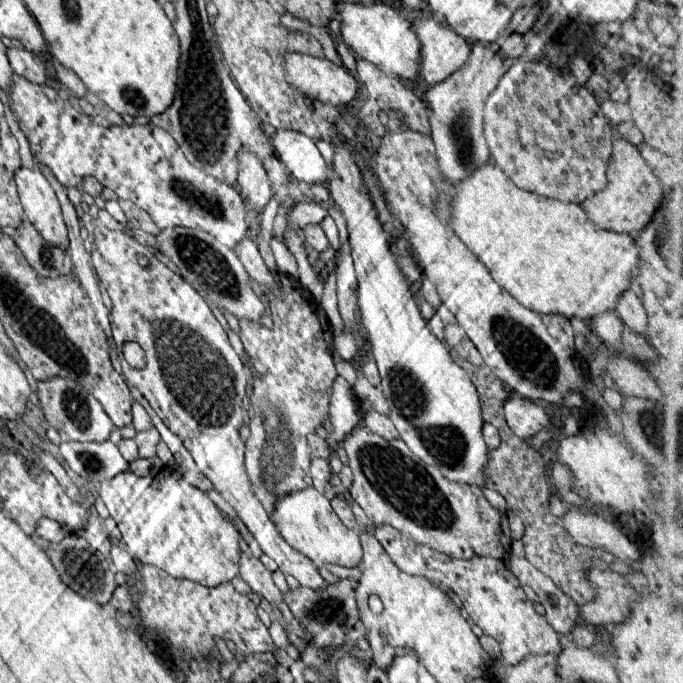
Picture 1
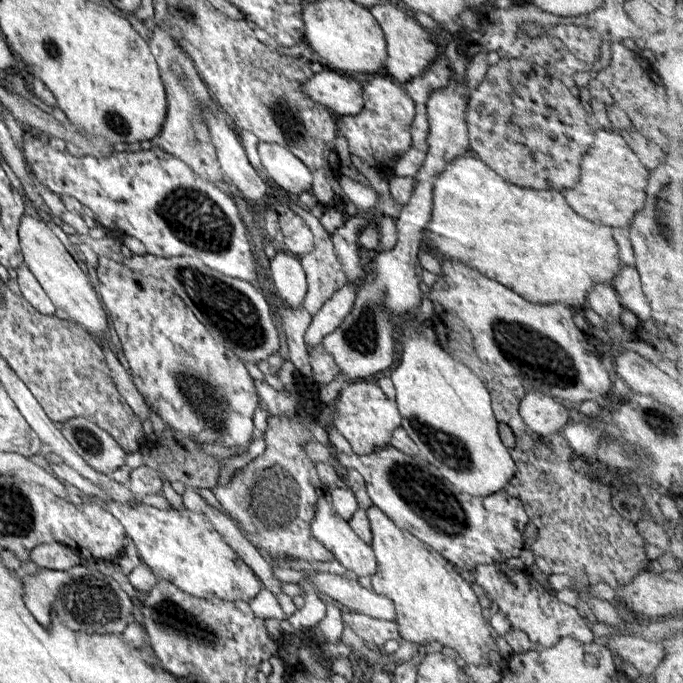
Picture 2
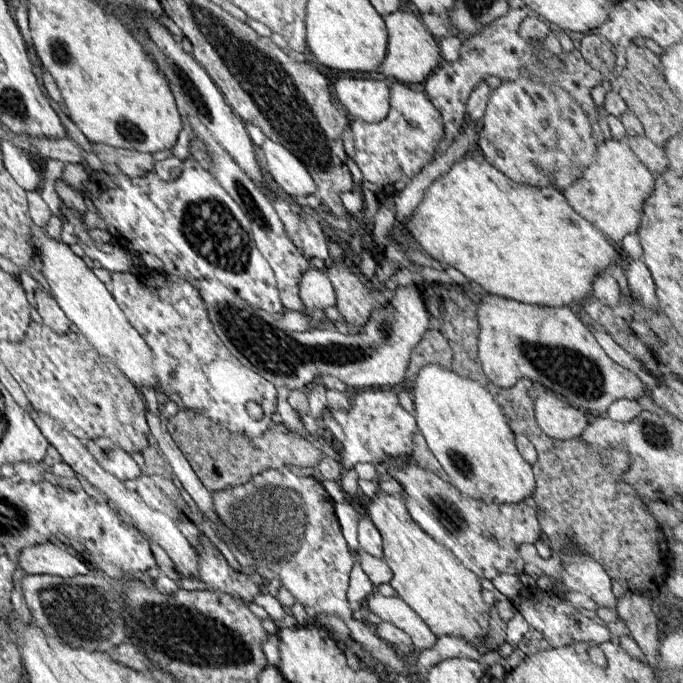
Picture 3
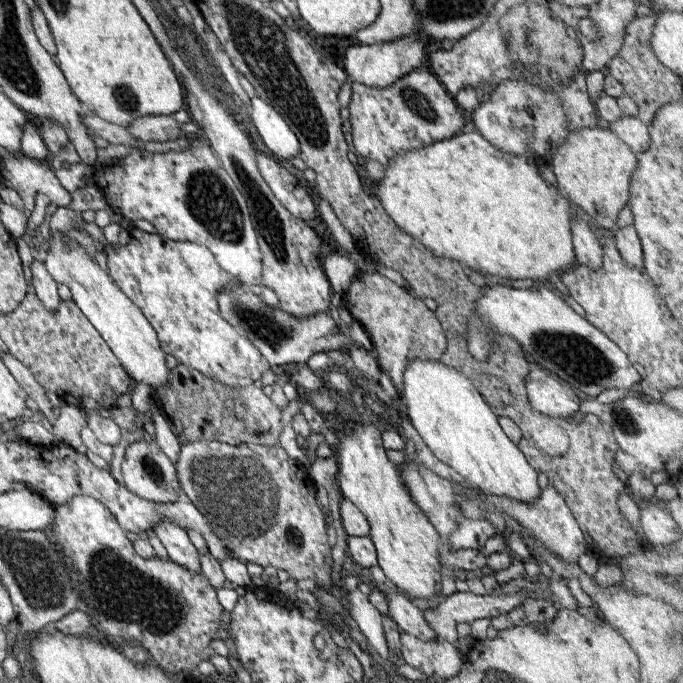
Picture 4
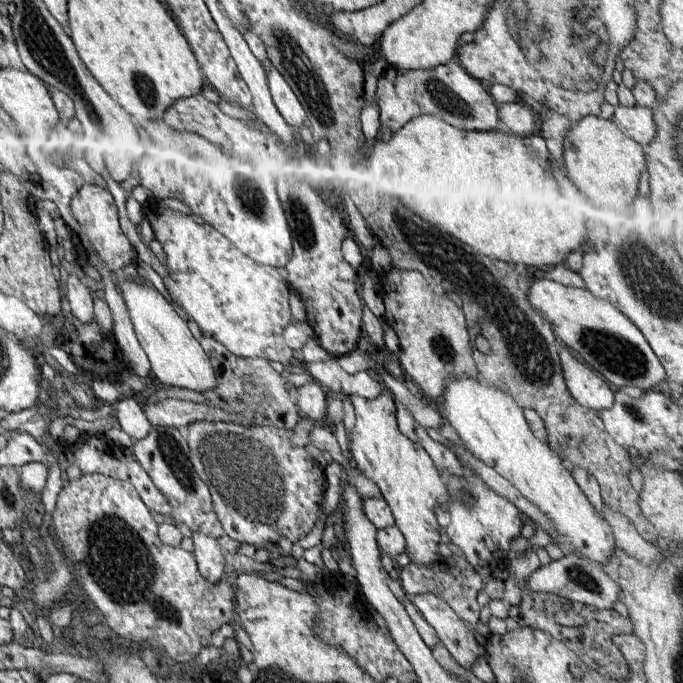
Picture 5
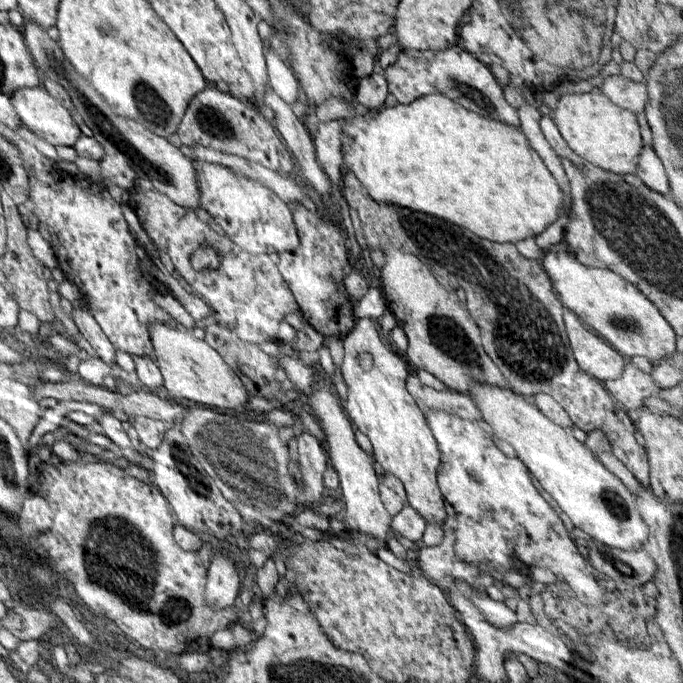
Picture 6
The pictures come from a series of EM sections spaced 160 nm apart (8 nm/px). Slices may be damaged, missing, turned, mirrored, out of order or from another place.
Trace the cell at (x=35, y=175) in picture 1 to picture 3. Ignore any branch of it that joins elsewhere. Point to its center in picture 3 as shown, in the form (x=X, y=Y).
(x=82, y=296)

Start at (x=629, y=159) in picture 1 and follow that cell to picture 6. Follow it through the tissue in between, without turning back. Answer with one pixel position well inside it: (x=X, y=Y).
(x=607, y=137)

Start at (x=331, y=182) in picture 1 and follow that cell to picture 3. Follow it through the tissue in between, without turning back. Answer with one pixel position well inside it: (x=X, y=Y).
(x=464, y=425)

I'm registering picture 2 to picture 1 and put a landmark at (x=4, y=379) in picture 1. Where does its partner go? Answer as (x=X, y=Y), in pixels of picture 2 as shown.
(x=19, y=419)

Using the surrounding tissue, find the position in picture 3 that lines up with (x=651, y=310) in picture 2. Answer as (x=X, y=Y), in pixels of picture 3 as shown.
(x=672, y=324)

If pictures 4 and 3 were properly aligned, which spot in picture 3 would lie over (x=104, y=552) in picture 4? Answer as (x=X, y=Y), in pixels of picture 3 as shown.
(x=121, y=586)

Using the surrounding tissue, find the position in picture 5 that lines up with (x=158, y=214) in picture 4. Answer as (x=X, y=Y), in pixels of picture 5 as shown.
(x=191, y=201)

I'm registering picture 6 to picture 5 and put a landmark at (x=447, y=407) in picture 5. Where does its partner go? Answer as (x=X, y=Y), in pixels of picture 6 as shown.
(x=459, y=393)

